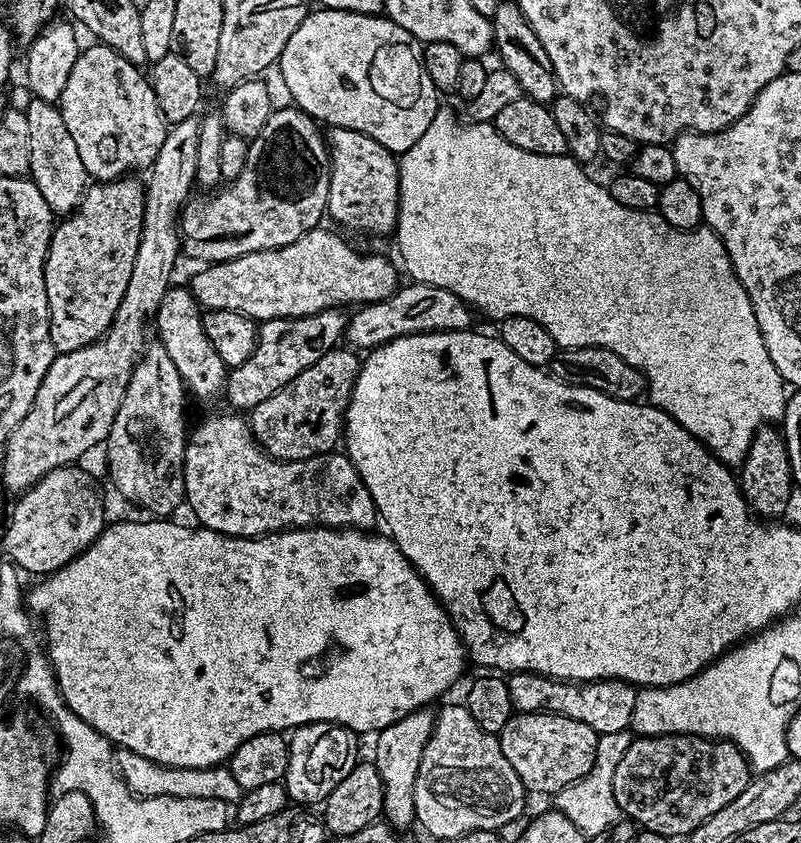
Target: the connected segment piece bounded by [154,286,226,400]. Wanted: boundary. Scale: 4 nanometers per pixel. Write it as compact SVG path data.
M170 286L162 298L156 311L154 332L158 342L163 345L166 354L170 354L174 366L178 366L178 374L182 374L185 389L202 399L208 400L225 391L226 369L222 358L218 358L218 350L210 346L210 338L206 338L204 317L199 302L192 297L191 287L176 288Z

